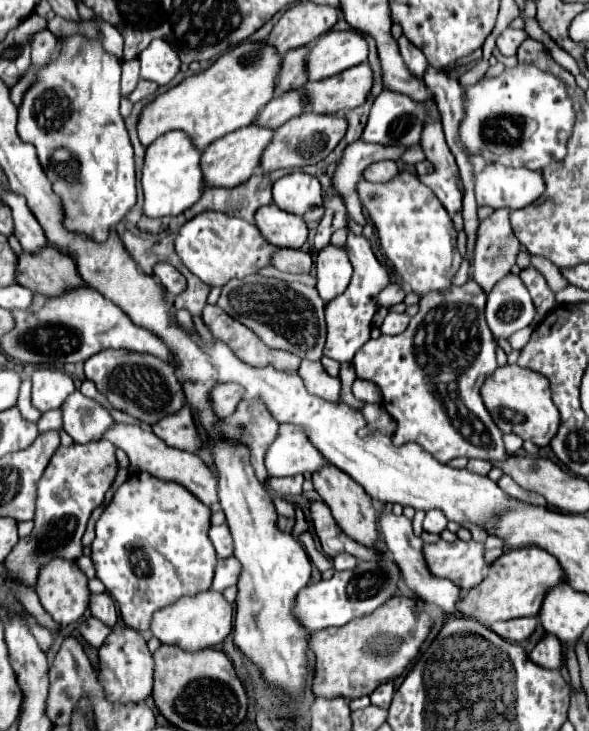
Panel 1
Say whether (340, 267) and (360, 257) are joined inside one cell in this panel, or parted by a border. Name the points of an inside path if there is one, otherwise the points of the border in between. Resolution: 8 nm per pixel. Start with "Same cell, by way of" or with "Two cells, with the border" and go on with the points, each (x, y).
Two cells, with the border (326, 304), (330, 303), (336, 296), (341, 295), (347, 289), (352, 277), (353, 266), (344, 247)

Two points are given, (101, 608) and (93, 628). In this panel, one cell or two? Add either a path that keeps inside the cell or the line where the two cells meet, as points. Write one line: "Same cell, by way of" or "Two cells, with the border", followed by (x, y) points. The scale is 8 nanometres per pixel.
Two cells, with the border (88, 614), (90, 616), (96, 617), (97, 619), (100, 619), (105, 625), (108, 625), (112, 628)

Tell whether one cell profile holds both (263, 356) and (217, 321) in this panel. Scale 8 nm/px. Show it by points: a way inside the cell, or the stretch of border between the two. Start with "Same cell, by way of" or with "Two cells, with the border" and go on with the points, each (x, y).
Same cell, by way of (241, 338)

